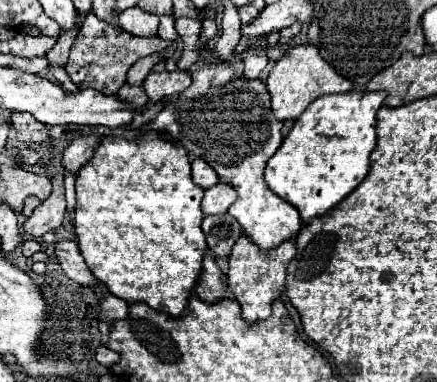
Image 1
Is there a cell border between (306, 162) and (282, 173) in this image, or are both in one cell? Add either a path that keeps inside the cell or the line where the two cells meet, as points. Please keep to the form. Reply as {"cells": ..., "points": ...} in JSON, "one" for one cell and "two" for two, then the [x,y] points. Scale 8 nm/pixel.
{"cells":"one","points":[[289,159]]}

